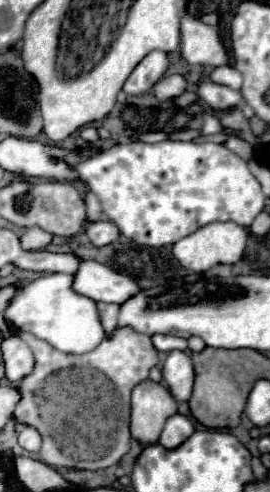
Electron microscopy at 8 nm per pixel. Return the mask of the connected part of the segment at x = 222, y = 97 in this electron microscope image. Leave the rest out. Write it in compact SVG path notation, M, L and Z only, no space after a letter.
M206 73L200 75L200 79L198 79L198 83L196 83L196 91L198 91L198 95L200 95L212 109L220 109L220 111L222 111L222 109L236 107L236 105L240 105L240 101L242 101L240 91L232 91L230 87L212 83Z

